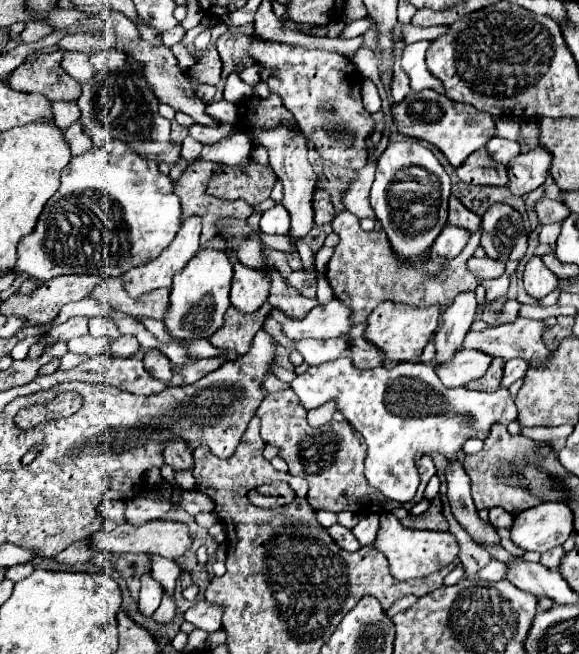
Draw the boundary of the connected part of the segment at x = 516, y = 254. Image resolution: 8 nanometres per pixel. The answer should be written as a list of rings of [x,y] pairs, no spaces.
[[[492,205],[482,217],[482,239],[490,259],[524,259],[528,249],[528,231],[524,229],[522,217],[508,205]]]

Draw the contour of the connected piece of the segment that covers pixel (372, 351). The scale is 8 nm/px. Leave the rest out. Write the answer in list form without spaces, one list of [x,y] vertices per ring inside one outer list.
[[[350,337],[348,339],[348,345],[350,345],[350,357],[352,357],[352,363],[360,369],[374,369],[374,367],[380,367],[384,363],[384,353],[374,347],[372,343],[368,343],[364,337]]]

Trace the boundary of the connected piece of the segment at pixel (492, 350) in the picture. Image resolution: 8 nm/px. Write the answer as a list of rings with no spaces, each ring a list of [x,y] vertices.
[[[518,319],[518,321],[508,323],[508,325],[488,327],[488,329],[482,331],[482,333],[468,331],[468,335],[466,335],[466,339],[464,339],[464,347],[466,347],[466,349],[480,349],[480,351],[484,351],[484,353],[488,353],[488,355],[492,355],[492,357],[502,357],[502,359],[506,359],[506,361],[518,357],[518,359],[524,359],[530,367],[538,369],[538,367],[542,367],[542,365],[550,359],[550,355],[552,355],[552,351],[550,351],[550,349],[544,345],[544,341],[542,341],[542,333],[544,333],[542,329],[544,329],[544,323],[542,323],[542,321]]]

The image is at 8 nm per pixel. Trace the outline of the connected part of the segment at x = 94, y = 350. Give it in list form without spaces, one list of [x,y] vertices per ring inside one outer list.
[[[84,335],[84,337],[76,337],[76,339],[70,339],[68,343],[68,351],[70,353],[78,353],[78,355],[84,355],[86,359],[94,359],[98,355],[110,355],[112,353],[108,351],[108,345],[110,345],[110,339],[96,339],[92,335]]]

